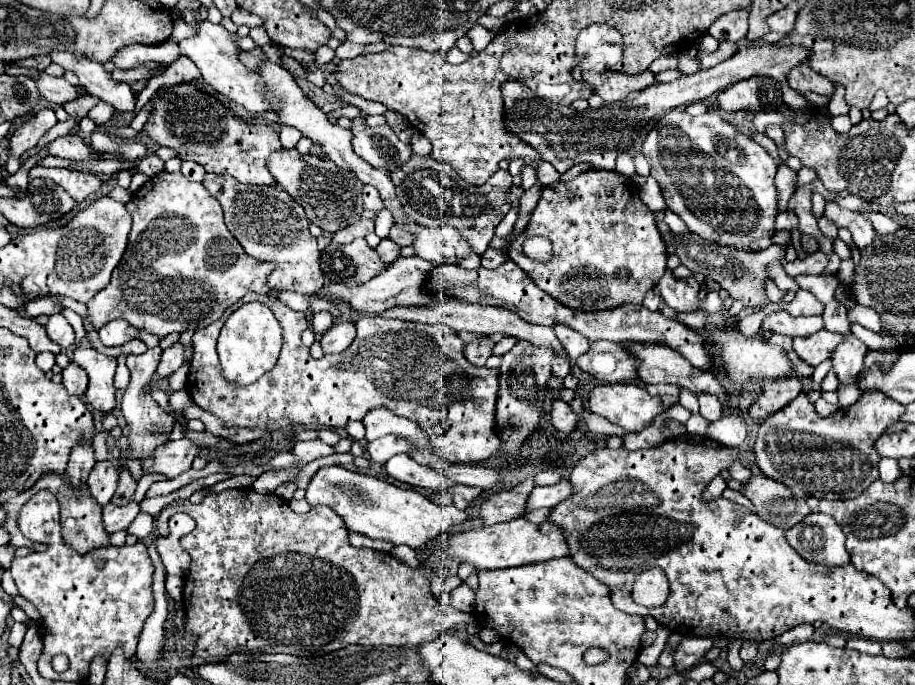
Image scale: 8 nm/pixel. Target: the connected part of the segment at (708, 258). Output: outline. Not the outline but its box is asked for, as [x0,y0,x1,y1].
[675,233,785,307]

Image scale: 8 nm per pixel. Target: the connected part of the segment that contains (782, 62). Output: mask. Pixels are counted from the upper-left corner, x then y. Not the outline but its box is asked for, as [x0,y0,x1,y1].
[503,43,813,173]

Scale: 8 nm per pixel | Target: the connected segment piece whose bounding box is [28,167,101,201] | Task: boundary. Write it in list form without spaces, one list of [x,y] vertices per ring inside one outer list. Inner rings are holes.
[[[33,167],[28,173],[28,182],[33,179],[43,177],[43,179],[51,179],[57,185],[61,185],[73,199],[77,201],[85,201],[91,193],[95,193],[101,185],[101,179],[95,175],[87,175],[87,173],[77,173],[77,171],[67,171],[65,168],[43,168]]]

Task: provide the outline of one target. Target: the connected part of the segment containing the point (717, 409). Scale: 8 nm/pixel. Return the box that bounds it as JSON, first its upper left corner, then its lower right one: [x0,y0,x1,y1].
[697,393,723,421]

